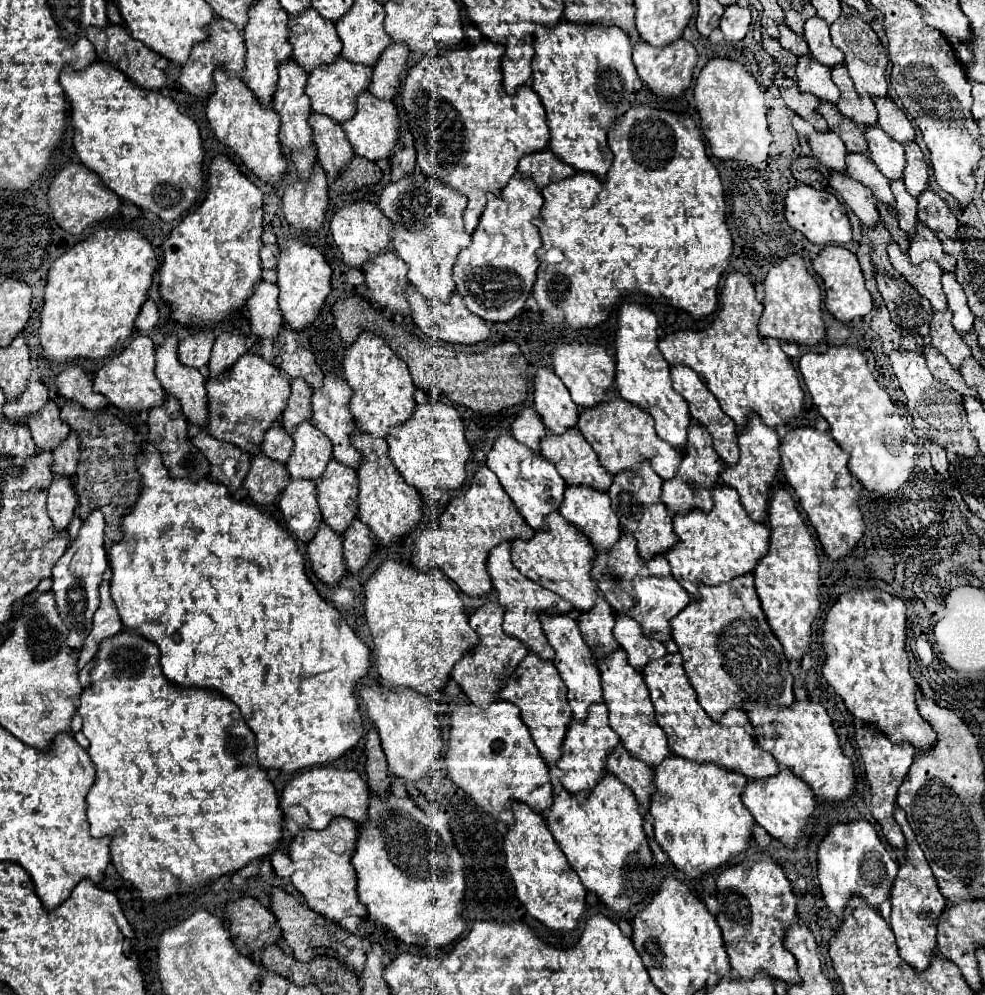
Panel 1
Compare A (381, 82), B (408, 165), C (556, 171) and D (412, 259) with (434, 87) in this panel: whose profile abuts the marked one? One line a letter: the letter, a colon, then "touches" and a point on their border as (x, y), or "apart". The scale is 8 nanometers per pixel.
A: touches (402, 80)
B: touches (416, 158)
C: touches (528, 154)
D: touches (454, 191)

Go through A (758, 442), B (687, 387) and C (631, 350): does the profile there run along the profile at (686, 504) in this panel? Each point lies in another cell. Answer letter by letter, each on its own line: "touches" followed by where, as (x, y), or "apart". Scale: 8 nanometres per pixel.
A: touches (720, 474)
B: touches (712, 441)
C: touches (687, 437)

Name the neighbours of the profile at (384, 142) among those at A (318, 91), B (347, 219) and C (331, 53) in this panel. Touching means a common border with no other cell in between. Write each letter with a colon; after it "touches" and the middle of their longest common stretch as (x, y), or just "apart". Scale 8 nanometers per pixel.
A: touches (355, 108)
B: apart
C: apart

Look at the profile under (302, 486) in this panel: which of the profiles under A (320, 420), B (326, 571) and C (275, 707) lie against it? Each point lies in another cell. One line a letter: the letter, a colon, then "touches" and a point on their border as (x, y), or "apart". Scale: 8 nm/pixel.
A: apart
B: touches (314, 534)
C: touches (293, 536)

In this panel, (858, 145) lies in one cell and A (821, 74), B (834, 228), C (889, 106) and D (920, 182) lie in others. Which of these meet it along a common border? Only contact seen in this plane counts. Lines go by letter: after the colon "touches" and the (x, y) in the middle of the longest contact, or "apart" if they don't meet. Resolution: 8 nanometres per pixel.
A: touches (827, 101)
B: apart
C: apart
D: apart

